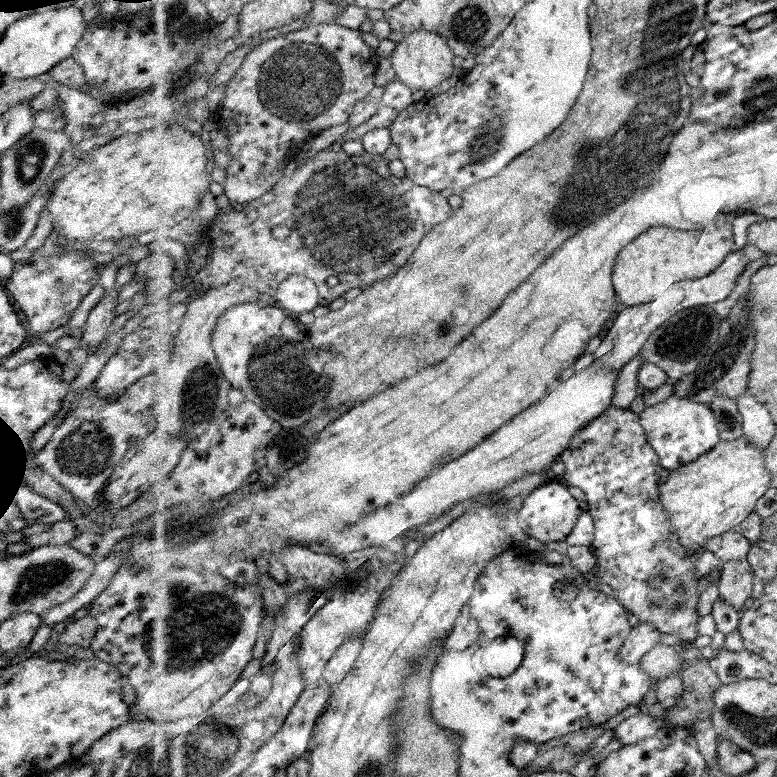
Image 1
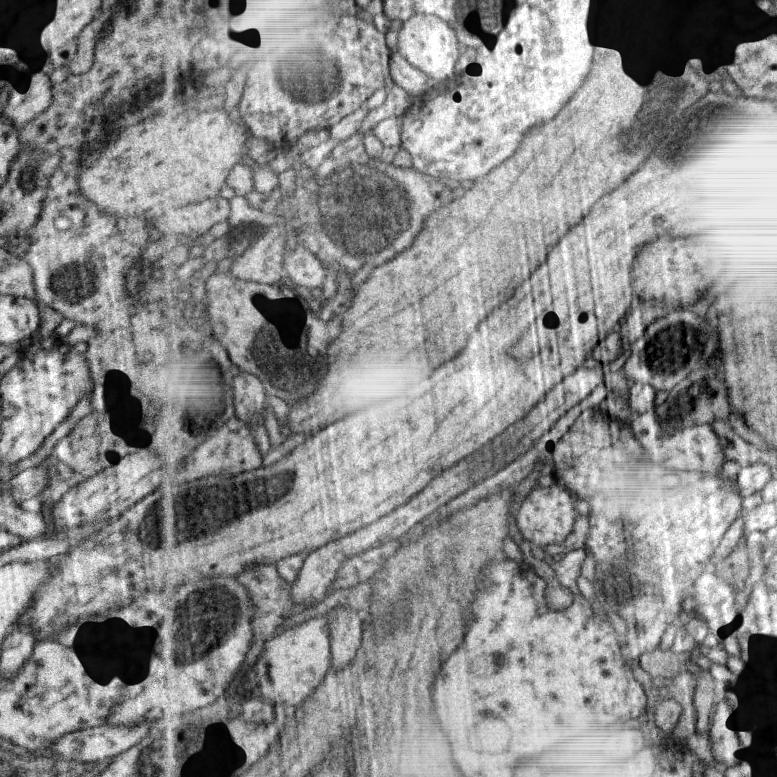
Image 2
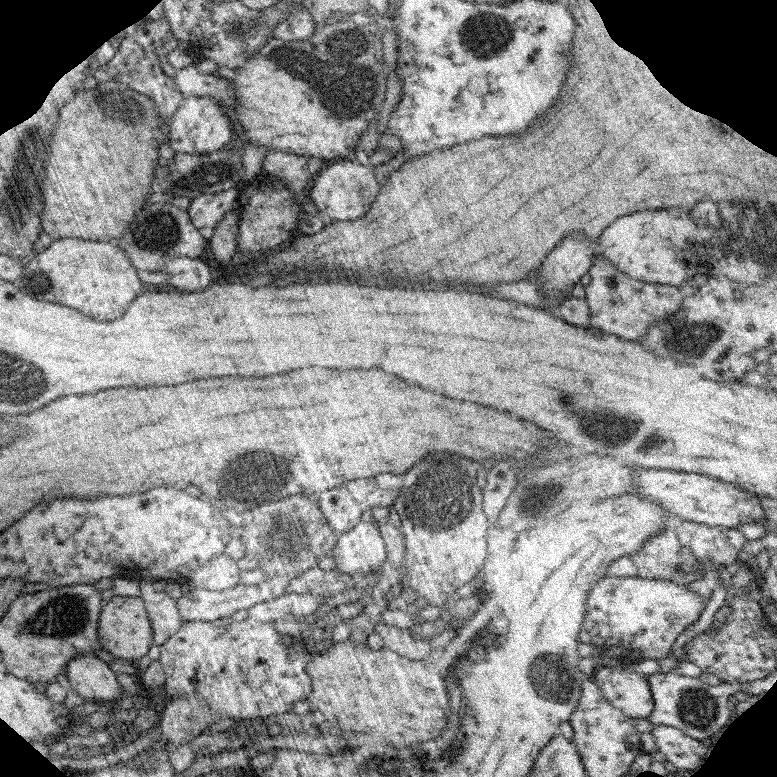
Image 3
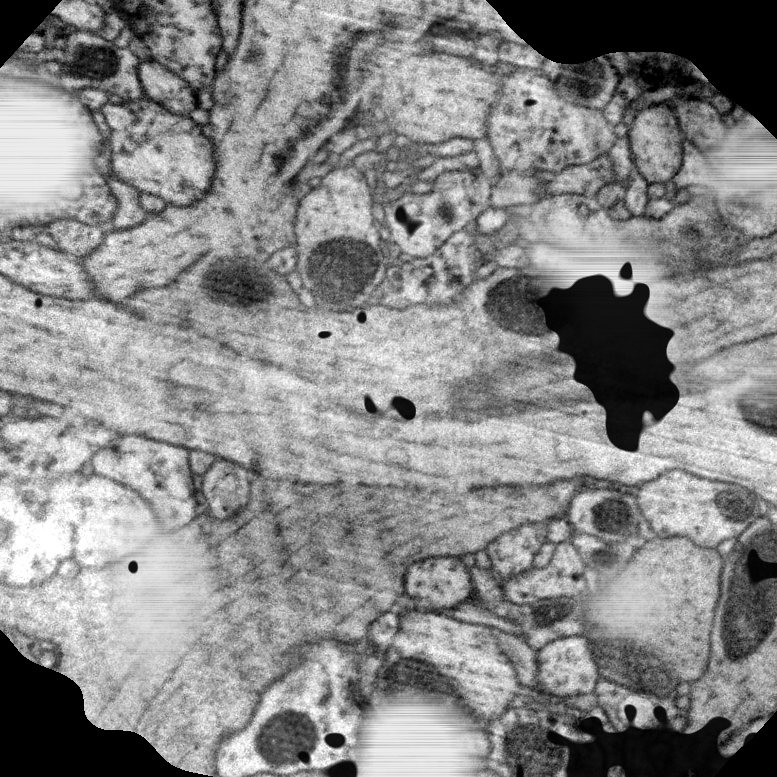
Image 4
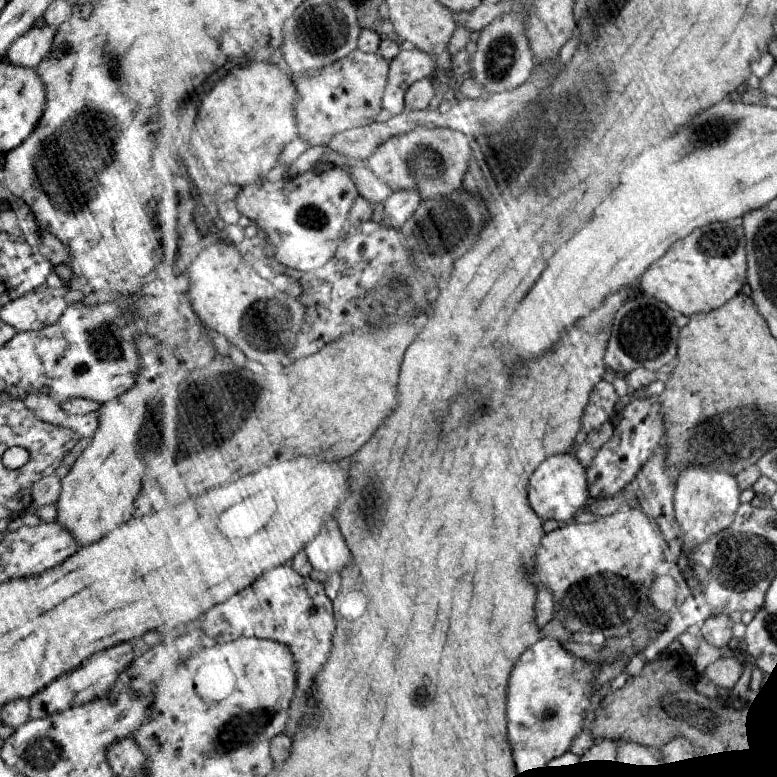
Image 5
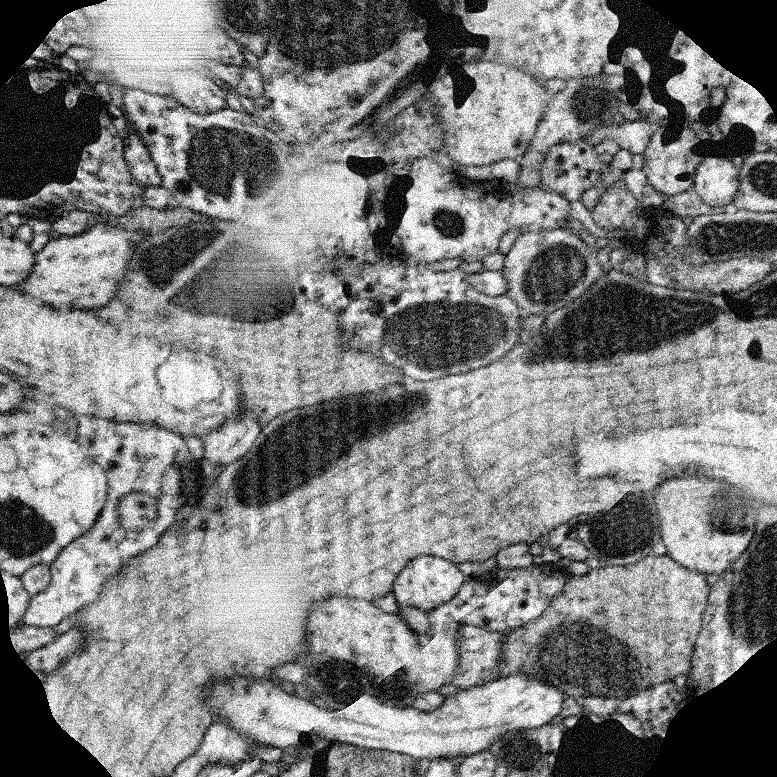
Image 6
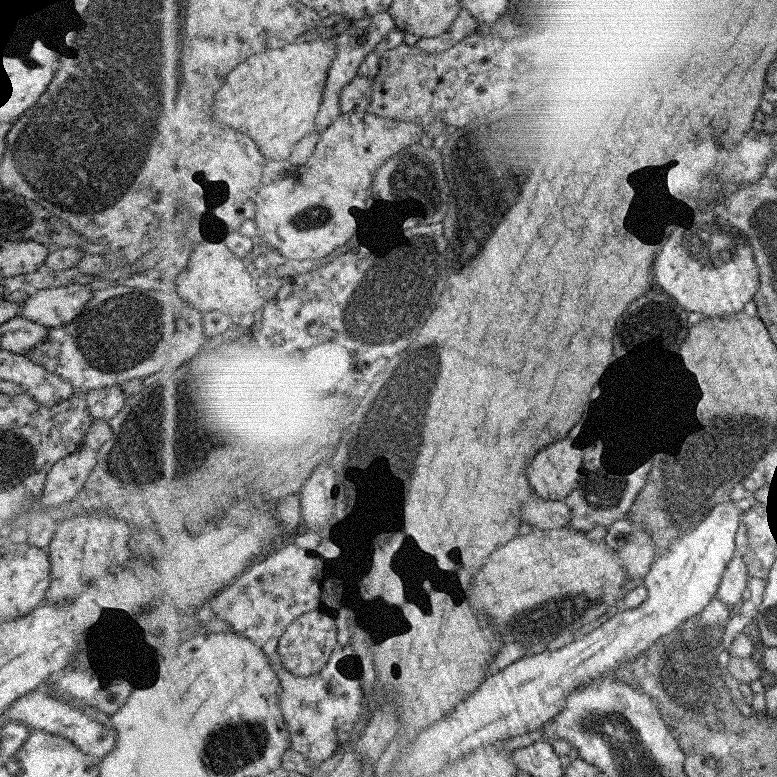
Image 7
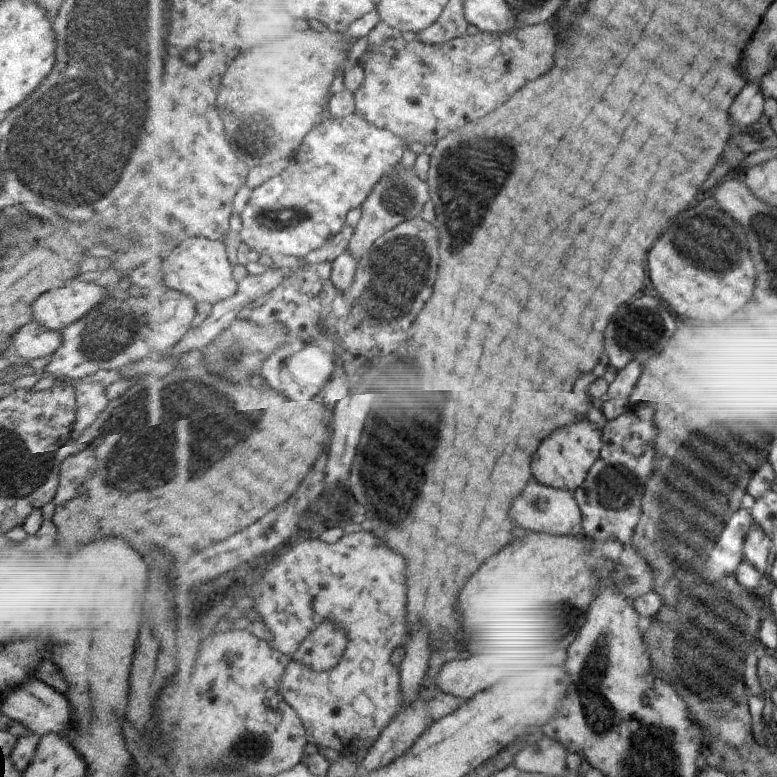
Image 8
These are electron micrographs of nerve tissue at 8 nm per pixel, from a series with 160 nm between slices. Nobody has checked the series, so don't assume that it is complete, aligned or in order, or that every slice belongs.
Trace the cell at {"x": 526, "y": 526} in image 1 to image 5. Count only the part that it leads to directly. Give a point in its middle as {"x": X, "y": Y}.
{"x": 560, "y": 487}

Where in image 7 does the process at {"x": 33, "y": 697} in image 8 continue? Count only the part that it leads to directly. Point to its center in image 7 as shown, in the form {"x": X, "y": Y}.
{"x": 39, "y": 713}

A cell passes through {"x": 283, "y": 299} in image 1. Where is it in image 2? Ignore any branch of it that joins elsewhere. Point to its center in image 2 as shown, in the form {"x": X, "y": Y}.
{"x": 303, "y": 267}

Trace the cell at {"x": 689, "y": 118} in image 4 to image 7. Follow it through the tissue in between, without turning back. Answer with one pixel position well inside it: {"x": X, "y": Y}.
{"x": 488, "y": 1}

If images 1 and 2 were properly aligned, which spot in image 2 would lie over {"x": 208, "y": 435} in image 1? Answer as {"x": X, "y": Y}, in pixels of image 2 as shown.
{"x": 217, "y": 426}

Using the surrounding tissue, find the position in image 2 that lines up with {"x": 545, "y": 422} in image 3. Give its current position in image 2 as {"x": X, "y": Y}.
{"x": 249, "y": 467}

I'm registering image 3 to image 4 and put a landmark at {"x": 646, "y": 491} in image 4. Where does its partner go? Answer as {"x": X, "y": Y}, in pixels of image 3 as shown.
{"x": 129, "y": 290}

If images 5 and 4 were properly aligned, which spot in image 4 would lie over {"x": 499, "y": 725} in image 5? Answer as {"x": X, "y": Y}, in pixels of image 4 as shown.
{"x": 244, "y": 712}

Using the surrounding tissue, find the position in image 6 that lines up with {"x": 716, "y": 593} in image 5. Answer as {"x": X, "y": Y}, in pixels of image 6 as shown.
{"x": 478, "y": 758}

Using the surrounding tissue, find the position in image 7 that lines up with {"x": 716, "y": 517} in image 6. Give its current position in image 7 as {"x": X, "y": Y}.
{"x": 705, "y": 255}

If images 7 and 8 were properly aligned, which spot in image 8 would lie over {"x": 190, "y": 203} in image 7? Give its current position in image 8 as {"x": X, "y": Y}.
{"x": 176, "y": 204}

